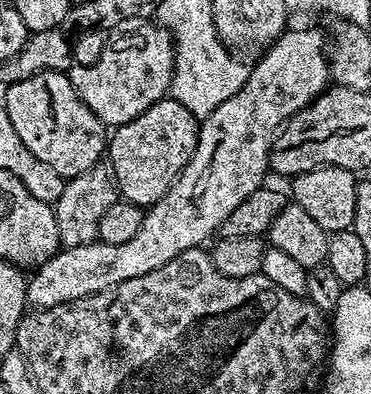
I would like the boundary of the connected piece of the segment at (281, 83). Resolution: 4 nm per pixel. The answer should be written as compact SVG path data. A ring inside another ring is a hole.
M312 27L307 30L287 29L283 32L278 40L270 44L268 49L271 50L255 66L250 66L250 73L241 89L207 117L202 118L197 147L189 163L183 168L182 175L174 181L171 189L158 203L144 212L141 231L137 231L137 235L129 239L129 243L92 243L72 249L60 248L55 256L30 274L27 283L28 306L48 309L54 305L66 305L73 299L105 291L105 287L125 283L125 279L137 279L137 275L157 271L157 267L165 267L165 263L169 263L187 249L207 243L203 241L210 242L218 234L225 219L229 219L229 214L264 184L263 176L268 176L271 164L271 143L279 136L287 120L293 114L300 113L328 88L329 53L325 48L325 37L323 41L317 30L318 28Z

